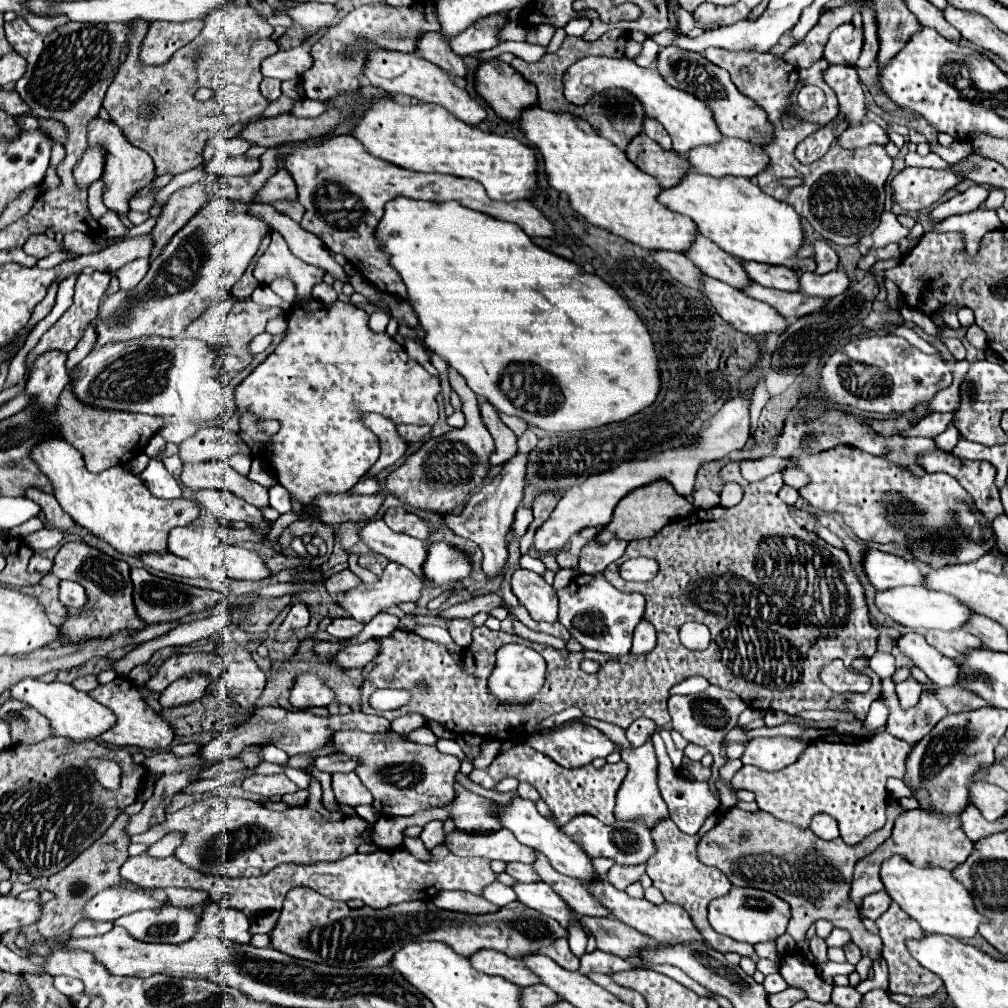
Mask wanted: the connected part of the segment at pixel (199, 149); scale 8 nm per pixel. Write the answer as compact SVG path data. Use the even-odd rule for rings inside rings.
M247 4L247 6L225 6L225 8L219 8L211 14L207 14L201 34L193 42L179 48L169 62L159 64L159 66L147 66L147 64L141 64L137 60L139 46L145 40L147 30L149 30L149 22L145 20L133 22L133 34L129 36L129 56L119 66L119 72L117 72L113 84L107 90L103 106L109 112L111 120L123 130L125 138L133 146L145 150L151 156L157 176L169 174L169 172L179 174L179 172L185 172L185 170L191 170L191 168L197 168L197 166L203 164L201 154L203 154L205 140L207 140L209 132L215 132L217 128L223 128L223 126L231 128L237 122L247 122L253 116L259 116L267 108L269 102L259 92L259 84L263 80L261 60L275 54L279 50L279 46L271 38L273 28L257 12L257 8L253 8L251 4ZM199 88L211 88L213 96L207 102L195 100L195 92ZM155 100L157 100L157 106L159 106L157 116L153 116L151 120L141 120L141 116L139 116L141 104L143 102L155 102Z

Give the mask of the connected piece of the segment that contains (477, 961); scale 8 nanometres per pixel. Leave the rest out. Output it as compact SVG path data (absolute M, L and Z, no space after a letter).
M479 950L469 958L469 962L479 972L485 972L489 976L501 976L501 978L505 978L505 980L509 980L521 988L527 988L527 986L541 982L525 966L525 962L521 958L509 958L501 952L495 952L495 950Z

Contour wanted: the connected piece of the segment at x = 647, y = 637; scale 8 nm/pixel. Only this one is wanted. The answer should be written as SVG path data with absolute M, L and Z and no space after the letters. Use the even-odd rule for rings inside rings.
M641 622L633 632L633 654L647 654L655 646L655 628L647 622Z

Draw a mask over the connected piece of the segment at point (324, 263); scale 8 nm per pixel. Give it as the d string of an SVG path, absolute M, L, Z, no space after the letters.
M253 204L249 208L249 214L255 214L259 218L263 218L265 222L269 222L269 230L277 230L279 234L283 234L283 238L287 240L291 252L301 258L303 262L309 264L317 264L321 268L325 268L331 276L347 280L347 274L343 272L343 268L331 258L329 250L321 244L319 238L315 238L311 232L303 230L297 222L293 222L289 216L279 214L271 204Z

